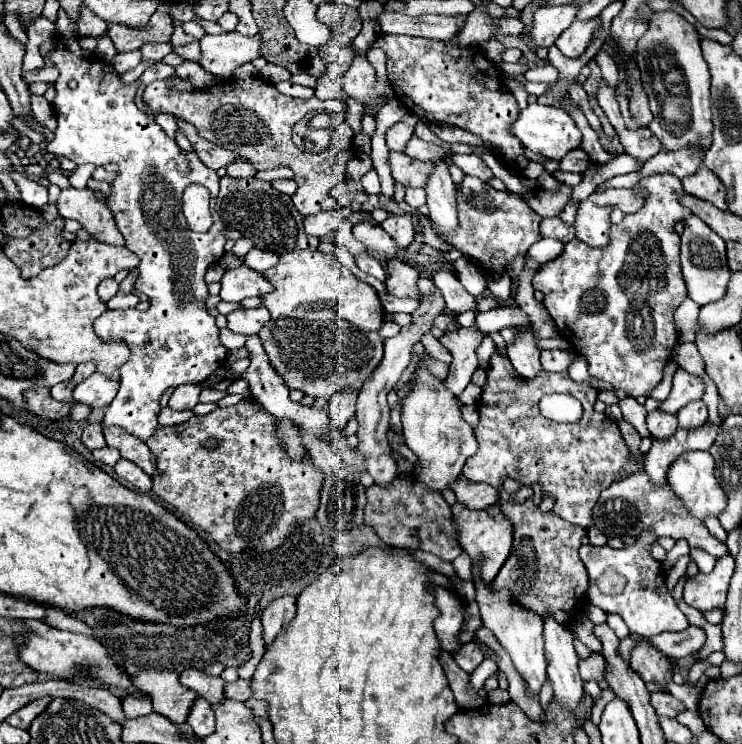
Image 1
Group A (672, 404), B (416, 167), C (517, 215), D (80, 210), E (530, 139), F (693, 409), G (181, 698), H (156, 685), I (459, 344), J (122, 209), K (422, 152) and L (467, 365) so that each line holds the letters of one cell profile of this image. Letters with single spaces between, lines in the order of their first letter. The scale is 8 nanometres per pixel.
A
B
C
D
E
F
G H
I L
J
K

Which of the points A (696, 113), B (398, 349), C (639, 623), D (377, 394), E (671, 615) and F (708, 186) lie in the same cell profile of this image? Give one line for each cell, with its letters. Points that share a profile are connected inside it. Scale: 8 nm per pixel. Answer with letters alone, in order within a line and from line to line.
A
B D
C E
F

